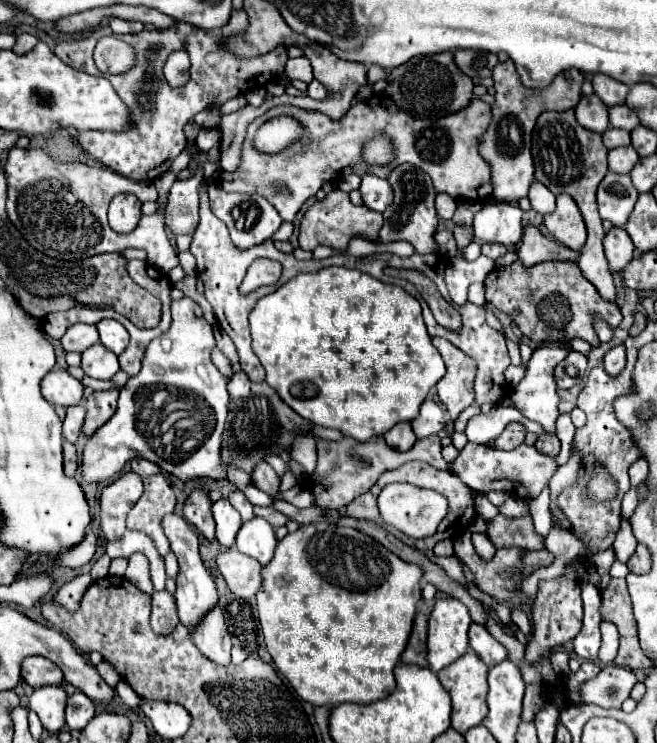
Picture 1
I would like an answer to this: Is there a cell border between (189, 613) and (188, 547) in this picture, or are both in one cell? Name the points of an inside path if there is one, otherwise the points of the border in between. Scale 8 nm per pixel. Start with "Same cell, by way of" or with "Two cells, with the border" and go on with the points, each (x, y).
Same cell, by way of (202, 604)

